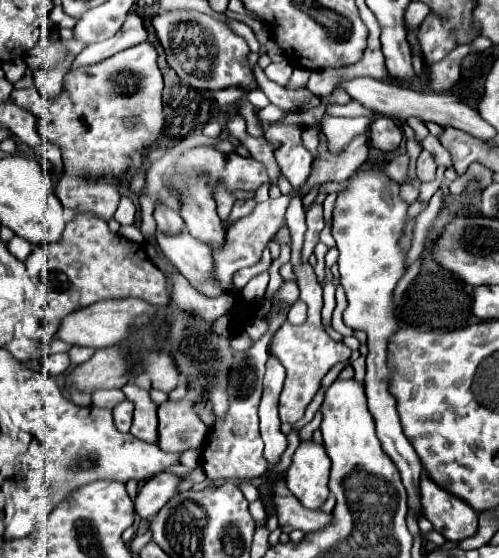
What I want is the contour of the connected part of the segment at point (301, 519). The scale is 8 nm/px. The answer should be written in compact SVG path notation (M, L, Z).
M276 481L272 485L274 493L274 505L280 519L280 529L284 533L290 533L294 529L300 529L304 533L314 533L318 529L324 529L332 523L332 513L324 511L310 511L298 503L298 499L286 489L284 481Z

